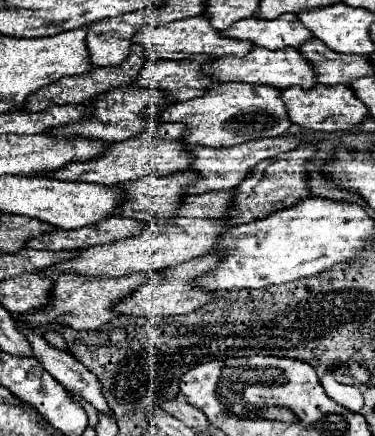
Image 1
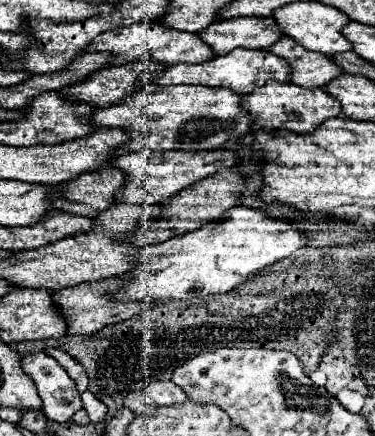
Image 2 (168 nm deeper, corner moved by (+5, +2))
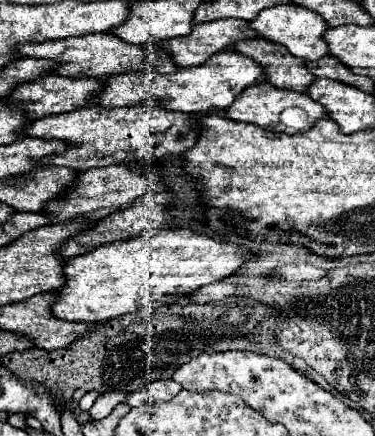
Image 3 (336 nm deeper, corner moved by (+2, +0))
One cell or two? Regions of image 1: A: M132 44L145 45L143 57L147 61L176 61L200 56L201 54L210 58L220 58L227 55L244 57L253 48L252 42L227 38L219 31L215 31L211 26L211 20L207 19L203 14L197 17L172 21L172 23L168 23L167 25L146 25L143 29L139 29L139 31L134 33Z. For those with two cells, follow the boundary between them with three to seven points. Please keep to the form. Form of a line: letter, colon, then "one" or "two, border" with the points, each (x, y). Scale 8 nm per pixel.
A: one

